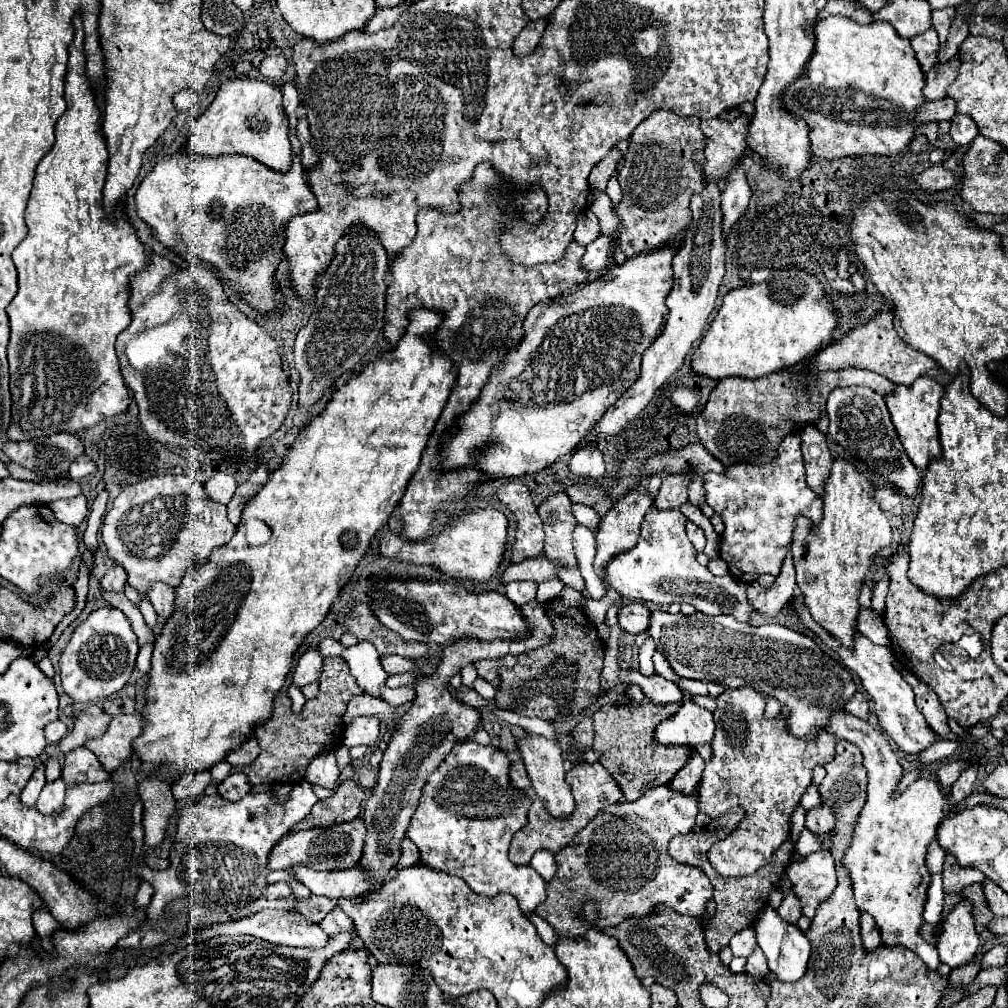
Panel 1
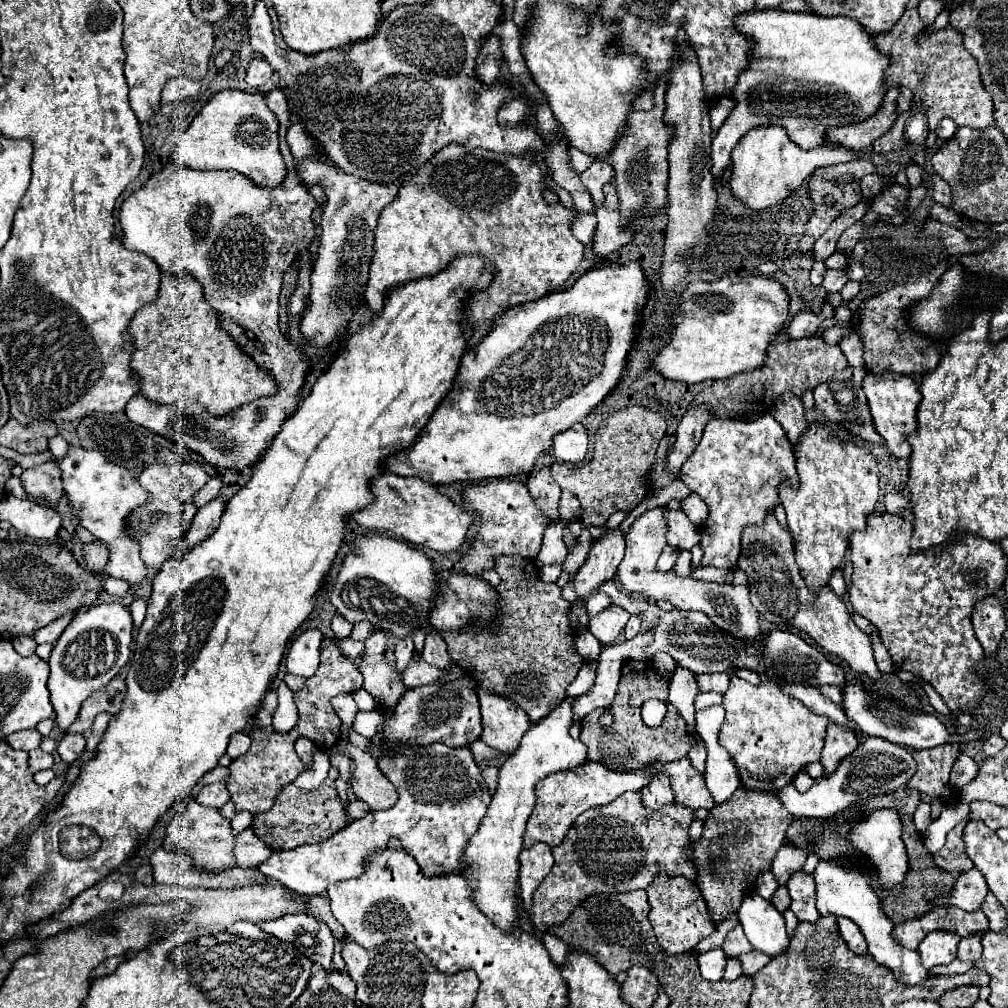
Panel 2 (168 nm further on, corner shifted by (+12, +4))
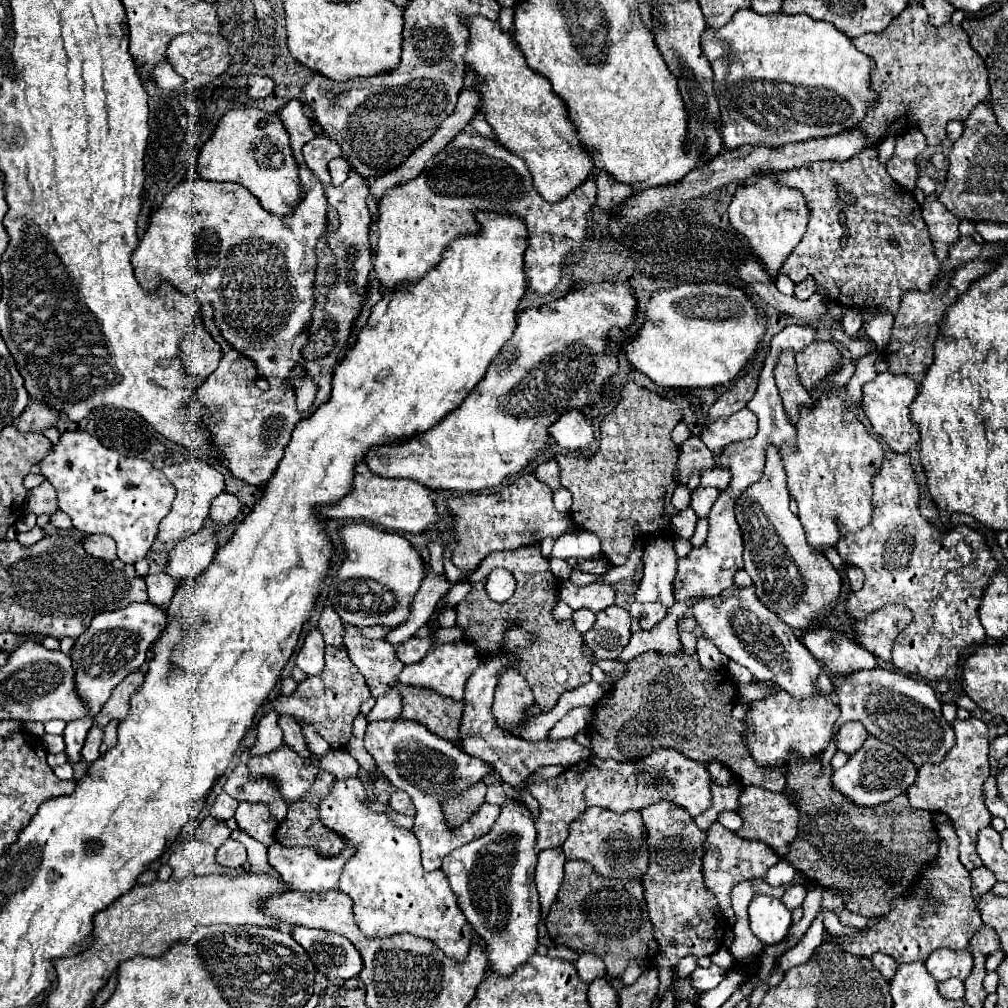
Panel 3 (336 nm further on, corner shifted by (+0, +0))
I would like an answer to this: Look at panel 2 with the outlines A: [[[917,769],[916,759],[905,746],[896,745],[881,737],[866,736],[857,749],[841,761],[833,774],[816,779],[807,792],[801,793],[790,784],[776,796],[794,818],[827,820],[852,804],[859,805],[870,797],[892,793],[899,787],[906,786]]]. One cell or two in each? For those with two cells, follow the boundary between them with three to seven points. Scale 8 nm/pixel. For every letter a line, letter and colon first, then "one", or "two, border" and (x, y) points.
A: one

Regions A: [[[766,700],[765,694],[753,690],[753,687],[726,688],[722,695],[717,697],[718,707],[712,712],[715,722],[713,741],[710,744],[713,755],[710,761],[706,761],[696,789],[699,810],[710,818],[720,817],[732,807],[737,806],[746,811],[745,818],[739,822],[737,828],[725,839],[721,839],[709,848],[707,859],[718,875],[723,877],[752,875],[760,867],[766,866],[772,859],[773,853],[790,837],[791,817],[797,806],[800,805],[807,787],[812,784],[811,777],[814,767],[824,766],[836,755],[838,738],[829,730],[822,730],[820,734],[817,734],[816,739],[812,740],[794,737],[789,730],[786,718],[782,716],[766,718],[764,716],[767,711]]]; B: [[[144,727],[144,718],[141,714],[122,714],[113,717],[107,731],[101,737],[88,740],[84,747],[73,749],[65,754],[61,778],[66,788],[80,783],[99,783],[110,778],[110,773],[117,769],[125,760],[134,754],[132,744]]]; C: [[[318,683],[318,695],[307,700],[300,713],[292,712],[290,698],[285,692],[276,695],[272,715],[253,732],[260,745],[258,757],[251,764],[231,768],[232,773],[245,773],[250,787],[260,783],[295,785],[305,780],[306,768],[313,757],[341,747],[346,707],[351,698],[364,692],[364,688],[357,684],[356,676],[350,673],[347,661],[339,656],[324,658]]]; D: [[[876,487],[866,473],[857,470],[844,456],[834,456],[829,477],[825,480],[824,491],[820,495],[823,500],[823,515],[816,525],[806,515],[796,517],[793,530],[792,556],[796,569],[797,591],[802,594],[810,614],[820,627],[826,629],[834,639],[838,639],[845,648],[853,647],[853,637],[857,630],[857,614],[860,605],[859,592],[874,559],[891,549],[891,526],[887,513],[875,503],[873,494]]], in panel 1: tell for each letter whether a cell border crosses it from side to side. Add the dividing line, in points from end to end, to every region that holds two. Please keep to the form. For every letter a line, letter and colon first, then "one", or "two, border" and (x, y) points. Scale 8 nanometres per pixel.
A: one
B: two, border (84, 746), (96, 756), (100, 765), (110, 772)
C: one
D: one

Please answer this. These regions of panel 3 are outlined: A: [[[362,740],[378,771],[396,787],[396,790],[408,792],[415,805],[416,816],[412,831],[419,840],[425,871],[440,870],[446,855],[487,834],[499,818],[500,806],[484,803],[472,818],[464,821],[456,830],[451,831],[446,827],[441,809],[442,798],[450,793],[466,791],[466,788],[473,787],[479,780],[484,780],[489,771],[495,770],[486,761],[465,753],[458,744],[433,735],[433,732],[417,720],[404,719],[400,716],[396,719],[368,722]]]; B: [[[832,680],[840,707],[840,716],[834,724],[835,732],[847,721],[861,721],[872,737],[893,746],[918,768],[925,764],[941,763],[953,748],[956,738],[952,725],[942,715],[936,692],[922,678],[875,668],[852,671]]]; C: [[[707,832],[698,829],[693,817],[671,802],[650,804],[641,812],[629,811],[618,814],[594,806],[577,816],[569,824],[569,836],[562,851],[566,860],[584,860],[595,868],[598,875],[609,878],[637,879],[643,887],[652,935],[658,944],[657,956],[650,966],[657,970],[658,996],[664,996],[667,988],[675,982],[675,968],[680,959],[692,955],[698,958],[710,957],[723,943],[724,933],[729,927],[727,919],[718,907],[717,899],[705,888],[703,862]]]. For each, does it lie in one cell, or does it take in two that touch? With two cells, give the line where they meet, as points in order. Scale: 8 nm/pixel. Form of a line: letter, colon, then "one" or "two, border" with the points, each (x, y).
A: one
B: one
C: two, border (640, 812), (648, 850), (648, 863), (640, 879)

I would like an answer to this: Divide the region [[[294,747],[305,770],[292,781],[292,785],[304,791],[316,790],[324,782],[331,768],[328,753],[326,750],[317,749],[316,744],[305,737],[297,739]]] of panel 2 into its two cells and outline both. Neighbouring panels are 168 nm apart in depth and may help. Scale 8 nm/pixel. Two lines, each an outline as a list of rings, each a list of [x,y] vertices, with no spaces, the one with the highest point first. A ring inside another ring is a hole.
[[[301,737],[297,739],[294,745],[295,753],[297,753],[299,759],[303,761],[303,765],[306,769],[310,769],[313,764],[313,755],[315,755],[315,750],[317,750],[316,744],[313,744],[313,741]]]
[[[317,749],[315,755],[313,755],[312,767],[301,772],[292,781],[292,785],[304,791],[316,790],[324,782],[330,768],[331,764],[326,750]]]

